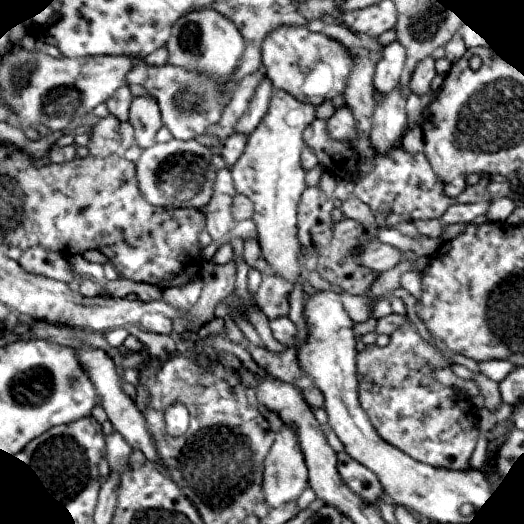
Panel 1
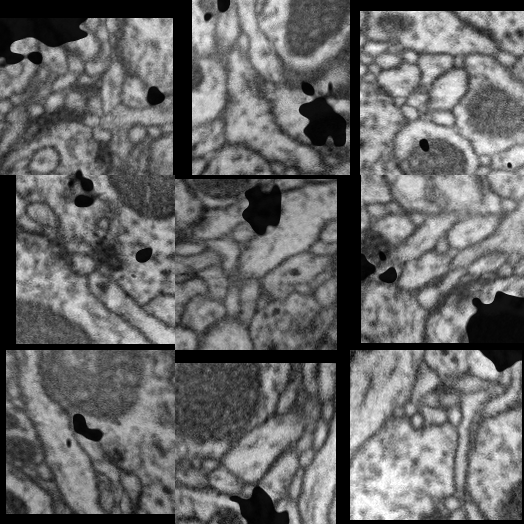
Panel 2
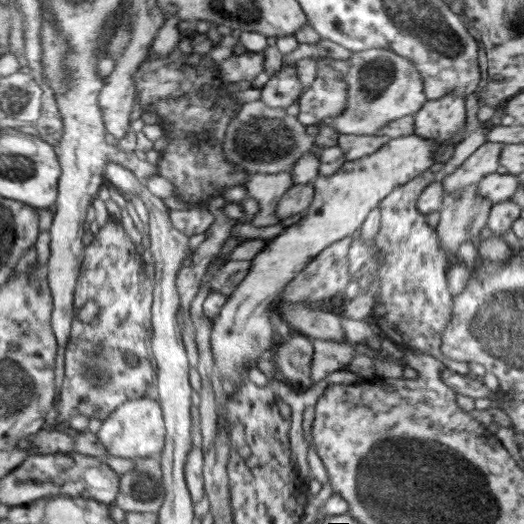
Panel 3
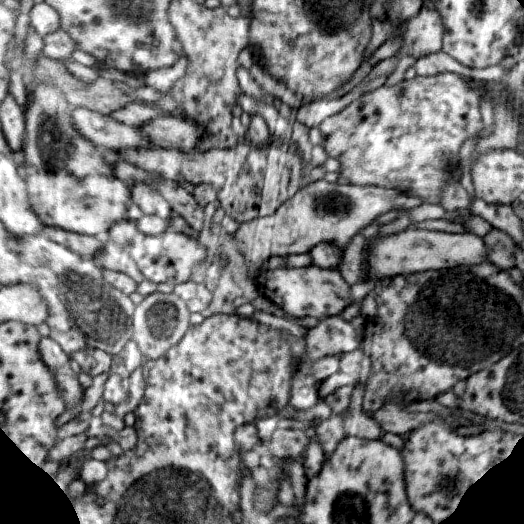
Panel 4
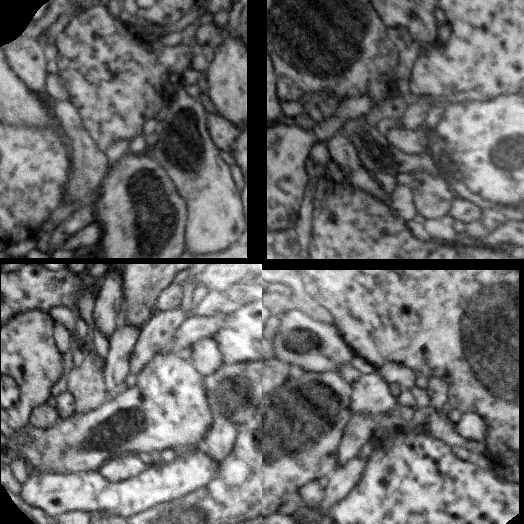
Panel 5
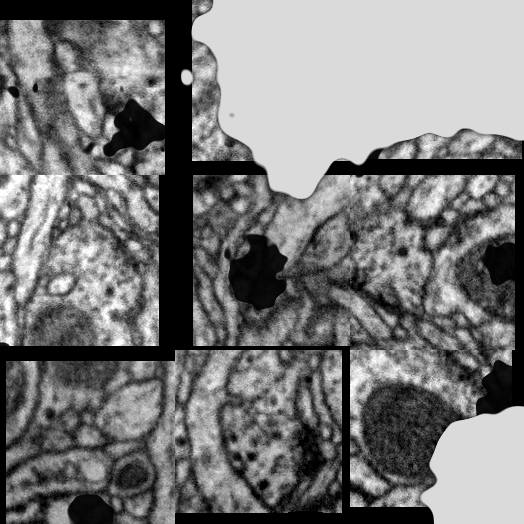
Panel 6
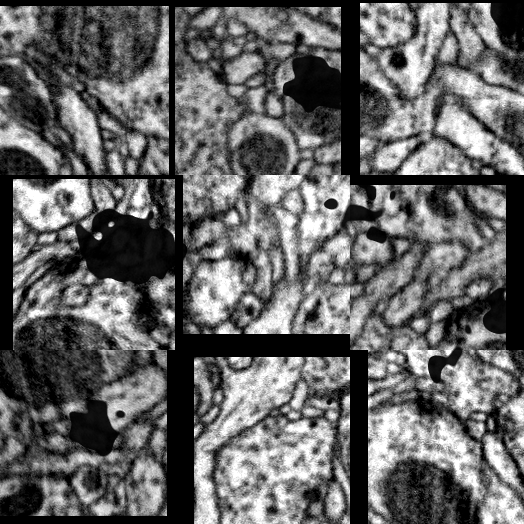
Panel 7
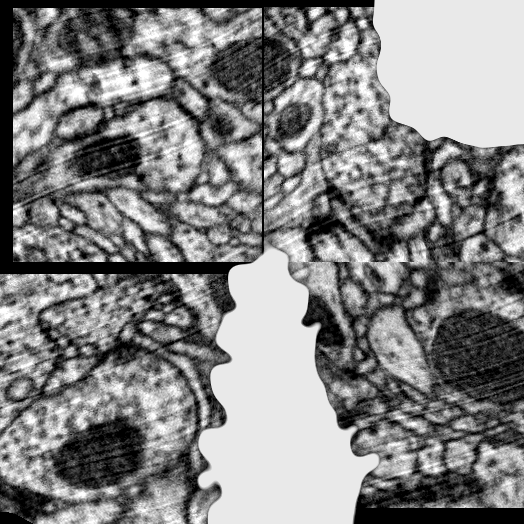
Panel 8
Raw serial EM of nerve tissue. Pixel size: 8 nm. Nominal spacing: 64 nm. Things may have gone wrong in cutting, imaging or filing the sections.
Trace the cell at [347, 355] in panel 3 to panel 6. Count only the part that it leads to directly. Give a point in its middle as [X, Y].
[348, 323]

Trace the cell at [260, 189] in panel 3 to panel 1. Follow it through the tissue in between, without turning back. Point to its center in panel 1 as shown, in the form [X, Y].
[258, 318]

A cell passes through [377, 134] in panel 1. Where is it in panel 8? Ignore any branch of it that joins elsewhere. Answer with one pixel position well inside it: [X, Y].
[166, 257]

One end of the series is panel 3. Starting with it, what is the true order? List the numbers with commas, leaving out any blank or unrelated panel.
3, 6, 1, 2, 7, 4, 8, 5

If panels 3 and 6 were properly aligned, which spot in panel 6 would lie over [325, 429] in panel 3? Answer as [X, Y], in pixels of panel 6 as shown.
[328, 381]

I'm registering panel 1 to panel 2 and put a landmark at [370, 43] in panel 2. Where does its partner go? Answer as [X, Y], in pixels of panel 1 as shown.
[60, 125]

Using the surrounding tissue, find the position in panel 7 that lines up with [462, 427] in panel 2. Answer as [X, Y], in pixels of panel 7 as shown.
[338, 420]

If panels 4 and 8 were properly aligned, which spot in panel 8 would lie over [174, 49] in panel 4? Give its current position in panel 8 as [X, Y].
[85, 288]

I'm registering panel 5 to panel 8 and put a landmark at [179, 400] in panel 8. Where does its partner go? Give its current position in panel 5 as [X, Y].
[53, 163]

